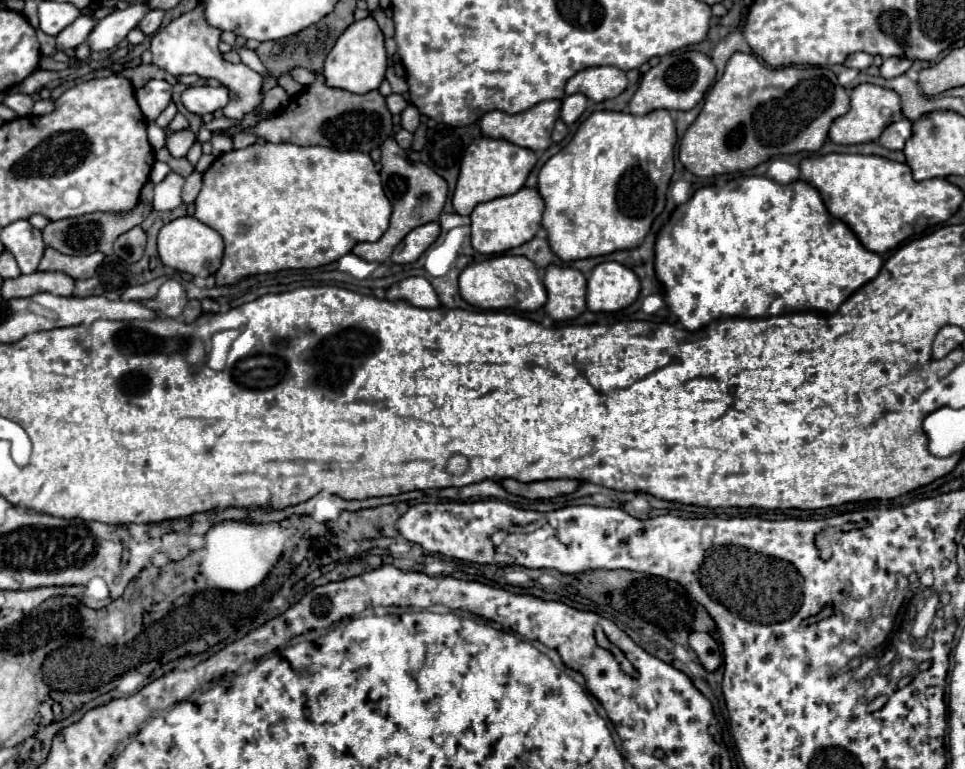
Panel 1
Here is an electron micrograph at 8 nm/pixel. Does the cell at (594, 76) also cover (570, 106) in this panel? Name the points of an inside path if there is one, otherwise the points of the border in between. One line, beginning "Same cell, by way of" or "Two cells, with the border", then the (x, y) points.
Two cells, with the border (564, 96), (581, 94), (585, 95), (585, 97), (587, 97), (589, 101)

